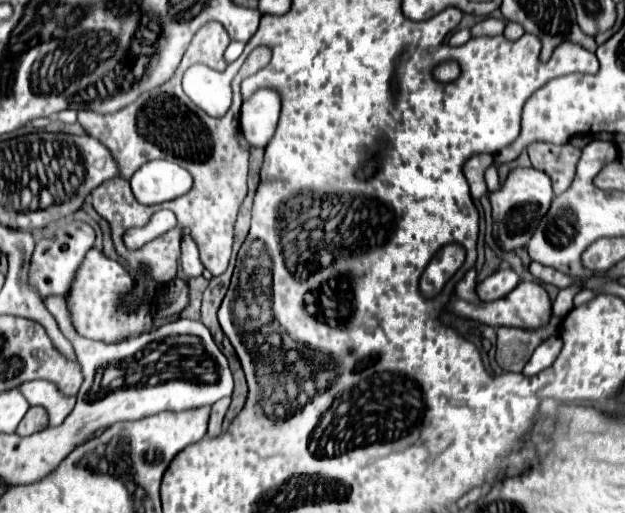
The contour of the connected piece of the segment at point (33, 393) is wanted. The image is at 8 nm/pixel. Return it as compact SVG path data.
M33 380L19 386L21 394L25 394L25 400L35 406L43 406L49 412L49 426L59 426L67 414L75 406L75 396L65 398L57 386L49 384L47 380Z

